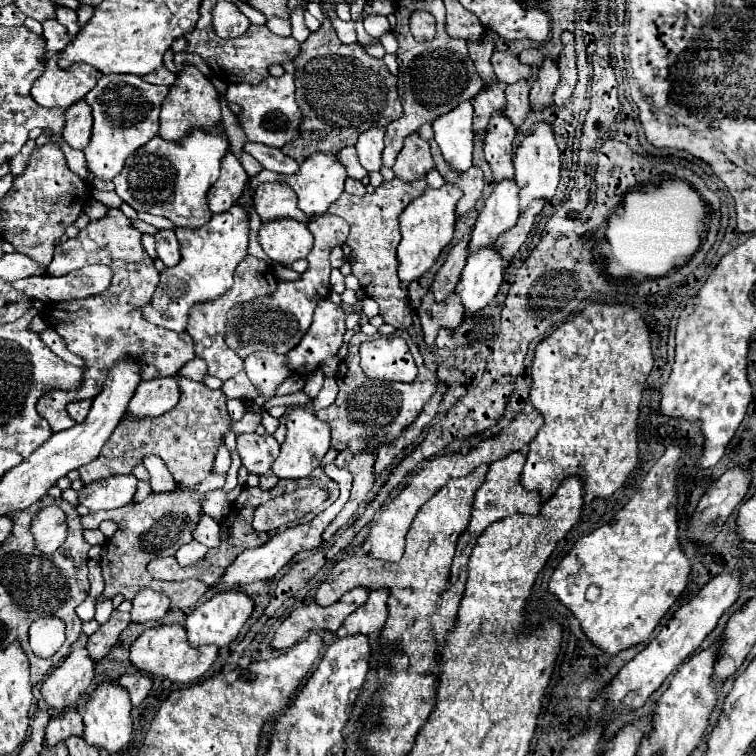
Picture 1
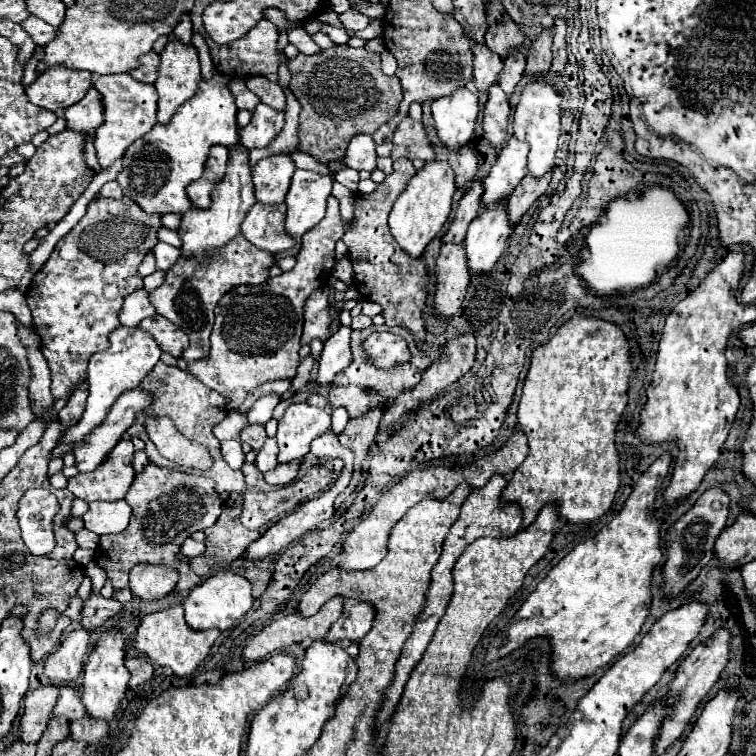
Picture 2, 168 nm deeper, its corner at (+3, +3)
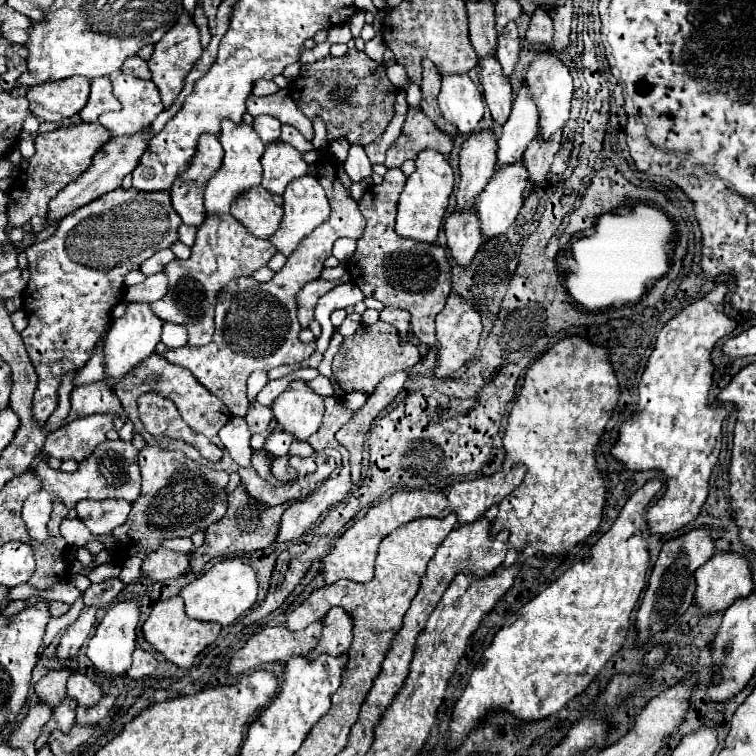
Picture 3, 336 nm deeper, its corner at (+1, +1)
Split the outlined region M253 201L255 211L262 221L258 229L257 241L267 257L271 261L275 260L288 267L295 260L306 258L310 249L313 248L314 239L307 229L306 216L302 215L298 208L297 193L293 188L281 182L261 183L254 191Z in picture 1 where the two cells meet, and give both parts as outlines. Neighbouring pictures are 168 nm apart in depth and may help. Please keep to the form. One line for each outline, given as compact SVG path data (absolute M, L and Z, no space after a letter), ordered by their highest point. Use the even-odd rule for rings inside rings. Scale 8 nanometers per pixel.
M265 182L254 191L254 207L262 222L277 218L294 218L299 222L307 222L298 208L297 193L281 182Z
M277 218L262 222L257 241L271 261L275 260L288 267L295 260L306 258L314 245L307 222L299 222L294 218Z

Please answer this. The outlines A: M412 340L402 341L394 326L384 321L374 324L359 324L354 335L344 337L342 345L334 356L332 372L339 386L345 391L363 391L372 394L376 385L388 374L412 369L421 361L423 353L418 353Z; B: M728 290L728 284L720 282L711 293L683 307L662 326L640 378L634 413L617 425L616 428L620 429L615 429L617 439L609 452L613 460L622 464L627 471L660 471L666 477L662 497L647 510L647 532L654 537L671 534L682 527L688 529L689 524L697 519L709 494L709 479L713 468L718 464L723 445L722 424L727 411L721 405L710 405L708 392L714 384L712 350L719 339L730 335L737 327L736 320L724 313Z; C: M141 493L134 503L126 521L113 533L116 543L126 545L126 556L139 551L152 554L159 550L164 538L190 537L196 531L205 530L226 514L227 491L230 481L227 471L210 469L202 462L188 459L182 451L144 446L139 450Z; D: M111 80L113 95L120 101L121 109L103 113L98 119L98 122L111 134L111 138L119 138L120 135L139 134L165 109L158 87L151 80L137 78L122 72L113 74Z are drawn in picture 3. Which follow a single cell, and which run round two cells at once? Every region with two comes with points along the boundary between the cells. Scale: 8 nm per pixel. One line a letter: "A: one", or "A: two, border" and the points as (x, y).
A: one
B: one
C: one
D: one

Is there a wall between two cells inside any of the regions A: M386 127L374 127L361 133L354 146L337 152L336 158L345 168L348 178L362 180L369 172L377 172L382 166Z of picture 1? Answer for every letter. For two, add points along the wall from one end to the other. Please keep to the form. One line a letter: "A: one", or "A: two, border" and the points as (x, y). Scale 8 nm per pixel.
A: two, border (354, 146), (359, 163), (366, 173)

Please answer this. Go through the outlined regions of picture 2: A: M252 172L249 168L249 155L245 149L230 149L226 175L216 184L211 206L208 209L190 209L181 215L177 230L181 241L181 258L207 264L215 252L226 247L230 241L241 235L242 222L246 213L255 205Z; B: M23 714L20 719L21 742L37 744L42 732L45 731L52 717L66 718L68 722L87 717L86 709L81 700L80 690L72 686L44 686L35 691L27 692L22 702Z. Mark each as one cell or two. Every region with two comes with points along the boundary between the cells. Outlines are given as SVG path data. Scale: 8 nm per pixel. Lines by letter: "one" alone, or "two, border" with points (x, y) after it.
A: one
B: two, border (59, 686), (58, 696), (52, 709), (53, 716)

